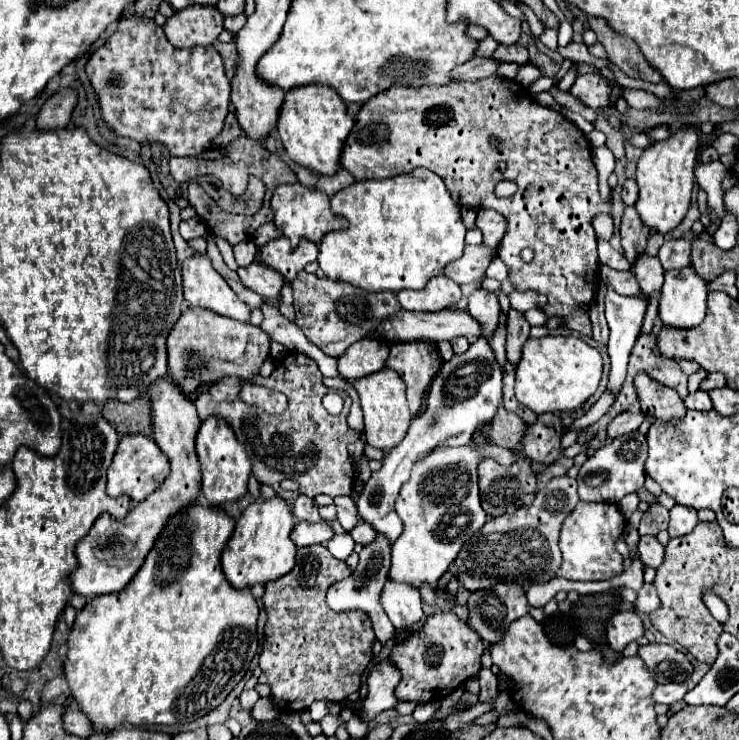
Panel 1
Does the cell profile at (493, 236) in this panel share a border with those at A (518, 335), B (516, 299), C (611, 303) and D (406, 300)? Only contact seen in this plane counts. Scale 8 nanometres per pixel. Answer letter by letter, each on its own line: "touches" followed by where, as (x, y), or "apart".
A: apart
B: apart
C: apart
D: apart

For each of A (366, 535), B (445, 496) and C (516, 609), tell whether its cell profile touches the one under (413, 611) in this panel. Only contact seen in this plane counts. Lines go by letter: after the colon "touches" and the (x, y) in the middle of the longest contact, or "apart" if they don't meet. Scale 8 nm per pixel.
A: apart
B: touches (403, 582)
C: apart

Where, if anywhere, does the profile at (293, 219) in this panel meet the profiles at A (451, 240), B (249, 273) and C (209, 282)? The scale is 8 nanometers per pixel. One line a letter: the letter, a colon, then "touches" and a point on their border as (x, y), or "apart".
A: touches (337, 216)
B: apart
C: apart

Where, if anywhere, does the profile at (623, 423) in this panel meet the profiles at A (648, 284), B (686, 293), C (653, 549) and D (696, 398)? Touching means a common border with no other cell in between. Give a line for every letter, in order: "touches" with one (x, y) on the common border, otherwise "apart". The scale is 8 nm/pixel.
A: apart
B: apart
C: apart
D: apart

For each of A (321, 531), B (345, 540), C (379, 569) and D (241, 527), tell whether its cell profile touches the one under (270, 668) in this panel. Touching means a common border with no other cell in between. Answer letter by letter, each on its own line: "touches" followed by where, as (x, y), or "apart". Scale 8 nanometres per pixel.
A: touches (312, 544)
B: touches (333, 554)
C: touches (349, 609)
D: touches (287, 573)

